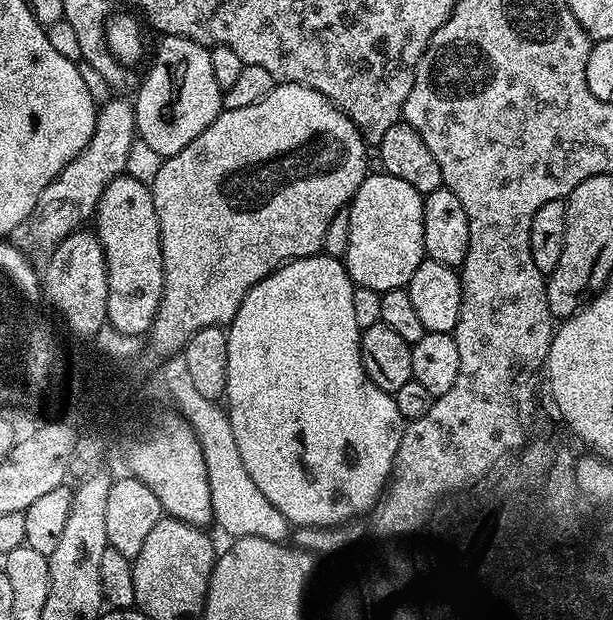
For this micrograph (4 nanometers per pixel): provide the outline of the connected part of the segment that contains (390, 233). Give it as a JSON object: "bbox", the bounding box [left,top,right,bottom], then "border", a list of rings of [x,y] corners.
{"bbox":[344,170,426,292],"border":[[[381,170],[367,175],[363,184],[356,190],[353,200],[348,205],[350,213],[350,233],[344,263],[346,274],[359,288],[387,292],[393,288],[406,288],[412,274],[416,274],[416,266],[426,256],[424,246],[424,210],[422,209],[423,193],[418,192],[408,182],[400,182],[400,178],[390,176]]]}

